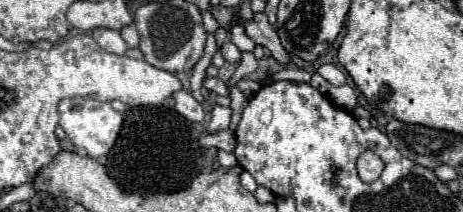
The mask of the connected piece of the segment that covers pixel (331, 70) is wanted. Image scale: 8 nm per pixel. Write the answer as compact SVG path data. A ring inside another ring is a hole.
M321 65L319 69L317 69L317 73L321 75L321 77L325 77L331 85L343 85L347 79L345 79L345 73L339 69L339 67L335 67L335 65Z

